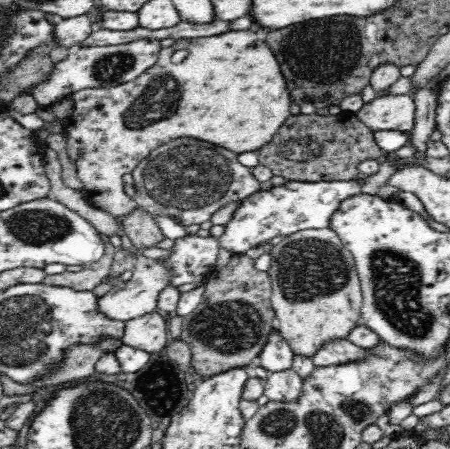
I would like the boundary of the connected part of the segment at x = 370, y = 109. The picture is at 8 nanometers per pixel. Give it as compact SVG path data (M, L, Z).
M410 95L377 96L355 112L357 119L372 132L412 130L415 119L415 103Z

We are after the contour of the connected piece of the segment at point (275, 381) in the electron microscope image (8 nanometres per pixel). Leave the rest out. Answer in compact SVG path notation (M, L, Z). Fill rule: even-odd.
M292 369L268 372L262 380L264 395L276 402L294 402L302 394L302 377Z

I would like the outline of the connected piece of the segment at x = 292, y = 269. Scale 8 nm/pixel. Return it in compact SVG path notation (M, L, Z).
M329 226L299 230L285 236L278 244L268 245L267 253L271 258L266 273L273 288L271 305L275 312L275 328L290 343L294 353L311 357L325 342L347 338L349 330L360 322L363 300L355 260L341 238Z

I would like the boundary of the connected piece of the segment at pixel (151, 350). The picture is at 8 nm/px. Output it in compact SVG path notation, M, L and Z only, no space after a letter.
M156 310L125 322L122 340L150 355L160 352L168 345L167 316Z

